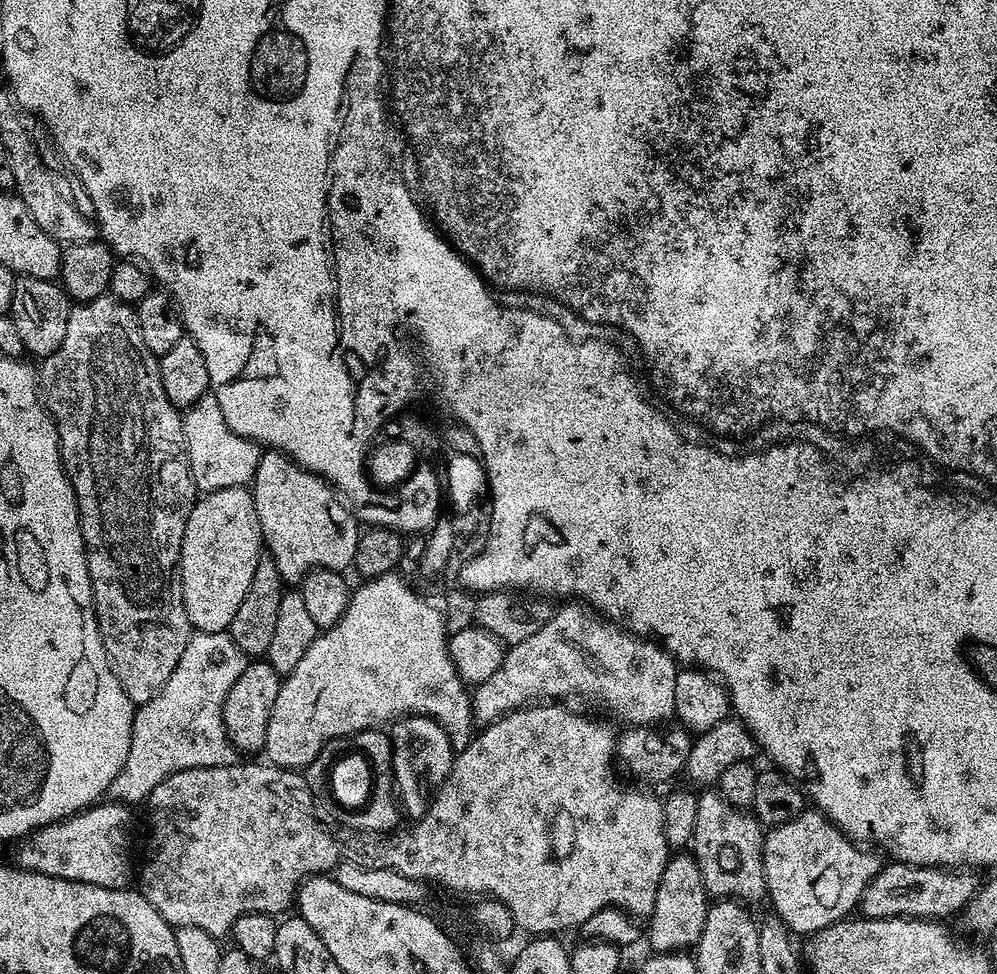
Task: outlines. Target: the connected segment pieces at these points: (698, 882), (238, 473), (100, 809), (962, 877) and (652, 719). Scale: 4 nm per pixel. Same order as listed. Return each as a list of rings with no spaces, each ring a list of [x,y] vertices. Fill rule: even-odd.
[[[673,855],[666,870],[662,870],[662,878],[658,882],[658,898],[654,898],[654,910],[646,920],[646,944],[648,940],[651,951],[656,954],[691,949],[700,941],[709,907],[710,897],[704,888],[695,856]]]
[[[211,394],[204,396],[199,402],[193,404],[191,408],[183,413],[184,439],[186,441],[186,459],[188,467],[192,470],[192,481],[201,493],[217,492],[223,488],[239,488],[252,483],[252,475],[256,472],[256,467],[262,455],[261,449],[253,444],[251,440],[246,440],[234,434],[228,426],[226,420],[222,418],[222,410],[218,402]]]
[[[119,802],[97,803],[67,820],[57,820],[45,828],[37,828],[23,841],[19,867],[50,878],[70,882],[86,882],[103,888],[127,888],[134,876],[134,856],[128,839],[132,836],[132,816]]]
[[[892,862],[881,867],[860,899],[858,908],[869,920],[907,916],[909,920],[947,921],[947,916],[963,913],[966,905],[980,891],[981,877],[972,870],[927,868],[917,864]]]
[[[568,602],[565,608],[556,608],[552,617],[546,622],[546,626],[542,626],[542,630],[538,630],[538,634],[530,634],[530,638],[526,638],[526,642],[518,642],[511,645],[504,653],[504,661],[502,666],[498,666],[498,670],[494,670],[494,674],[490,674],[490,678],[486,678],[486,682],[475,685],[474,691],[471,693],[472,707],[474,716],[481,725],[491,724],[493,720],[504,716],[508,712],[513,712],[516,708],[525,707],[533,702],[543,701],[545,698],[568,698],[564,696],[581,696],[582,699],[600,700],[600,704],[608,712],[613,712],[623,723],[628,726],[656,726],[659,720],[664,720],[667,716],[671,717],[674,713],[674,686],[676,685],[676,674],[678,671],[677,661],[660,647],[659,643],[653,642],[648,638],[641,638],[632,635],[631,632],[609,622],[607,619],[601,618],[596,614],[589,614],[579,603]]]

